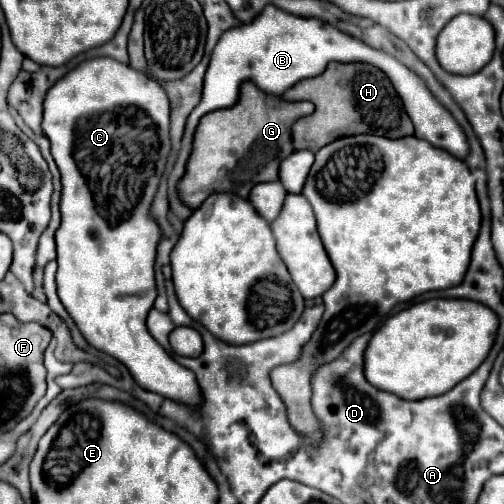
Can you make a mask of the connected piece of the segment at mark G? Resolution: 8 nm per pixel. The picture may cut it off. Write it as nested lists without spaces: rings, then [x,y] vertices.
[[[244,82],[240,100],[232,108],[210,112],[200,120],[186,174],[178,184],[182,202],[198,208],[214,192],[236,192],[248,198],[256,184],[278,180],[280,162],[294,152],[292,124],[312,112],[312,102],[288,102],[262,92],[252,82]]]

